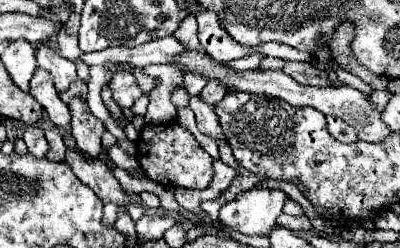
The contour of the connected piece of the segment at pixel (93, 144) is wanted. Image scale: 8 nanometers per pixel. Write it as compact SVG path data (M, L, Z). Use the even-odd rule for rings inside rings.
M80 95L72 97L68 101L68 107L72 111L70 133L76 139L76 149L80 149L88 157L96 157L102 149L102 145L100 145L100 137L104 131L102 121L92 115L86 99Z

